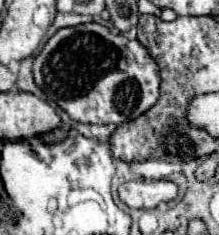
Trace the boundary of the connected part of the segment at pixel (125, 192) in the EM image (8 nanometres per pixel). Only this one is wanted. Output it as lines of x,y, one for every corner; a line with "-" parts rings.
126,181
118,187
118,197
130,209
154,209
162,201
172,201
178,195
178,187
172,181

